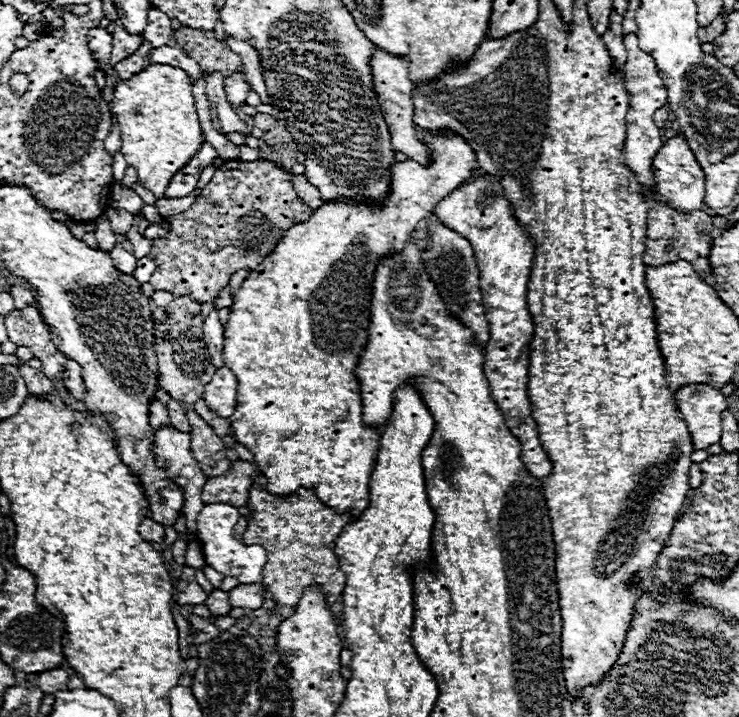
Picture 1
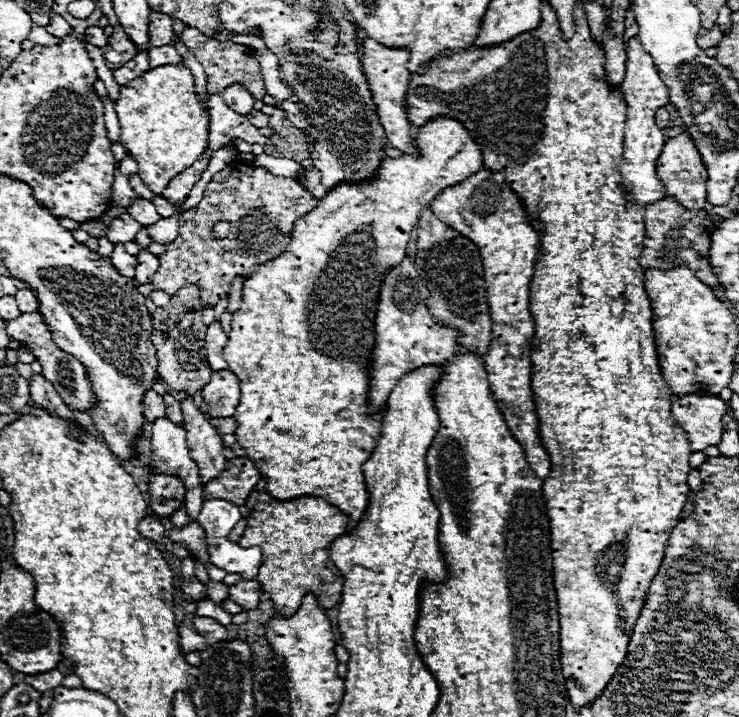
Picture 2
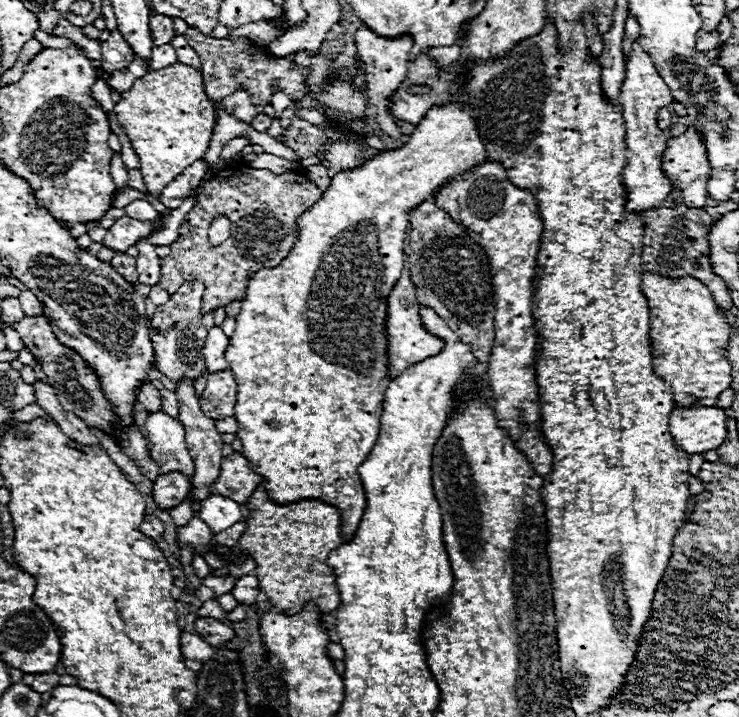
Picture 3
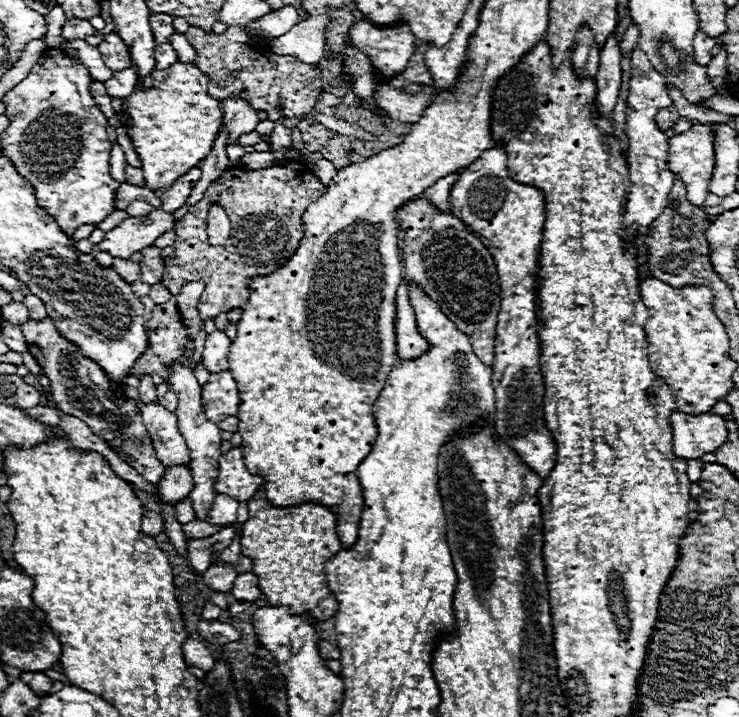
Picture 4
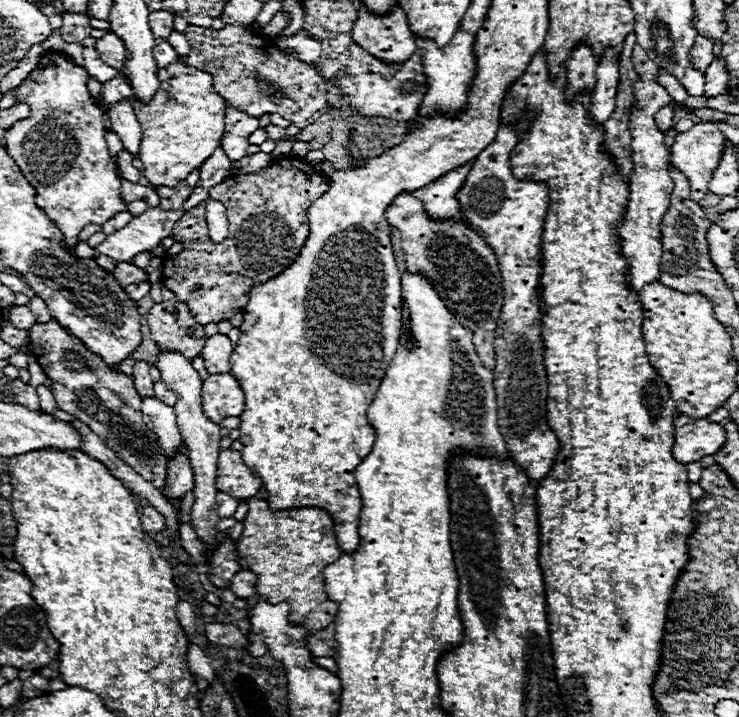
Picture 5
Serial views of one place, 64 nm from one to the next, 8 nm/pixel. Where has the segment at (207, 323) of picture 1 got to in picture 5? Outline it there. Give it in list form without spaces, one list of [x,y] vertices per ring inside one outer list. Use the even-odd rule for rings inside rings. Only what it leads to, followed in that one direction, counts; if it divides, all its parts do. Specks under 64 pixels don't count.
[[[216,334],[212,338],[206,338],[206,346],[202,350],[206,372],[208,374],[230,372],[230,354],[232,354],[232,344],[228,336]]]

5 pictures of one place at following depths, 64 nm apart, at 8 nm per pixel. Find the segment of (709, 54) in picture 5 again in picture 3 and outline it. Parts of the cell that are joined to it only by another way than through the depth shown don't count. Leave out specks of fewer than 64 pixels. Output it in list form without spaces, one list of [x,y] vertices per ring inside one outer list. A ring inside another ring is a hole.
[[[698,32],[696,34],[696,50],[698,52],[702,52],[702,54],[706,54],[708,50],[712,50],[712,48],[716,48],[720,44],[720,40],[718,40],[718,32],[712,32],[712,34],[706,34],[706,32]]]

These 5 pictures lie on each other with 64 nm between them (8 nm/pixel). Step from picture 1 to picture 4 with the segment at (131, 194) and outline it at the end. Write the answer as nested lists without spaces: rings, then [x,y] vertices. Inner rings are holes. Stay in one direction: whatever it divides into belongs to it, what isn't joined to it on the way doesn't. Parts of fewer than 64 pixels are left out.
[[[118,142],[110,144],[110,162],[112,162],[112,178],[124,182],[124,152]]]

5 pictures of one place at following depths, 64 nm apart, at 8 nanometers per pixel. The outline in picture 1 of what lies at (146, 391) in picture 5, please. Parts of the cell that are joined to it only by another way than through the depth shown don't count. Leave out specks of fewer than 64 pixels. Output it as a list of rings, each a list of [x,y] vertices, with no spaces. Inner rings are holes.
[[[152,398],[150,404],[148,404],[148,422],[154,430],[156,430],[156,426],[170,426],[168,410],[158,398]]]

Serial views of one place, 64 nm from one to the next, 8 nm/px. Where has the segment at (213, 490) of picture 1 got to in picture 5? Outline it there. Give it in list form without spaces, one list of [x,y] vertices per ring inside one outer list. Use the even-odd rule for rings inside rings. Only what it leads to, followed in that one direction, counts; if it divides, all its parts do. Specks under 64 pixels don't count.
[[[232,440],[232,446],[220,452],[216,488],[220,492],[232,494],[238,500],[248,500],[262,488],[262,480],[256,478],[252,470],[242,462],[240,440]]]

